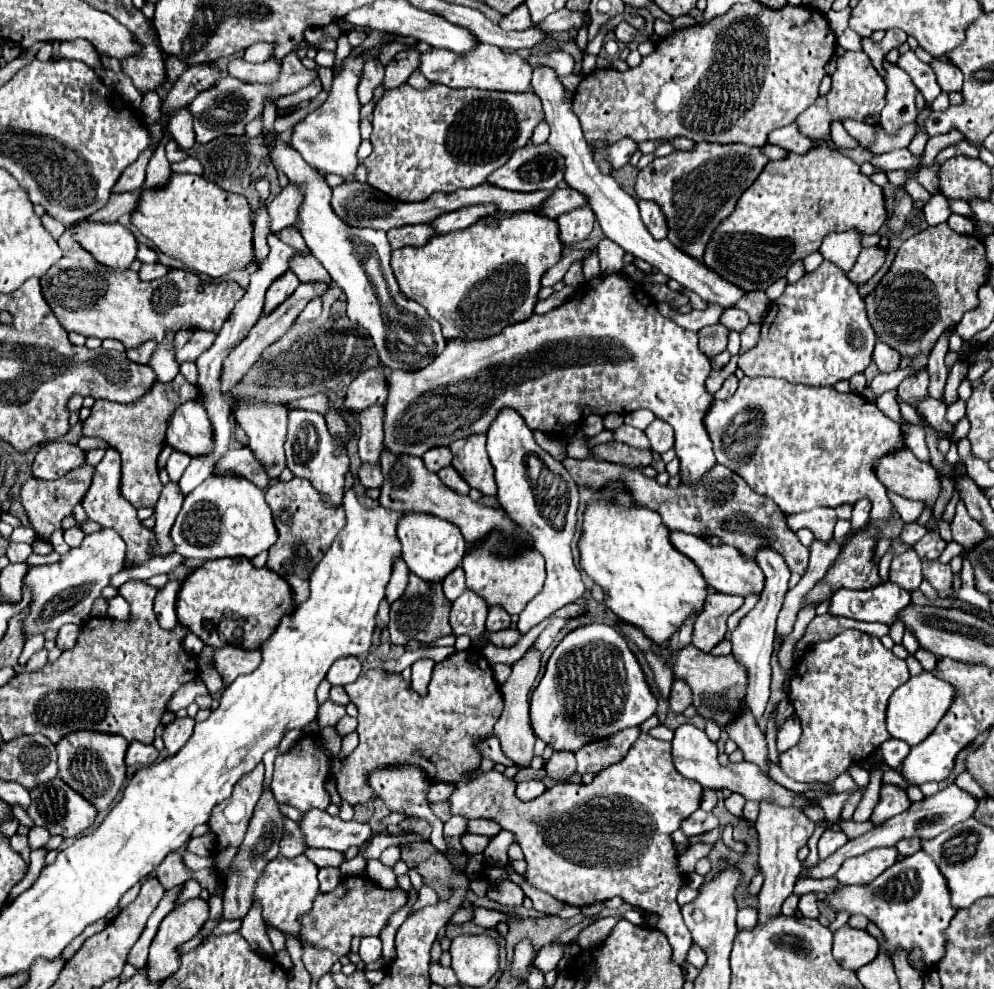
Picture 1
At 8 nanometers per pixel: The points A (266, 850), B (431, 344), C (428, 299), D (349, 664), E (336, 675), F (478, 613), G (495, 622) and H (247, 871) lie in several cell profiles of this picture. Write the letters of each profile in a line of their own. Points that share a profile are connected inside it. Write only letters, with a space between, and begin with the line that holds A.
A H
B
C
D E
F
G

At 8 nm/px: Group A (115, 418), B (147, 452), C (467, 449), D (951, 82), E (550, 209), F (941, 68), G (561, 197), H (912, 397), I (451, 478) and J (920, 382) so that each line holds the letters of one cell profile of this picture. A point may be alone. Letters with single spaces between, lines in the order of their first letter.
A B
C
D F
E G
H J
I

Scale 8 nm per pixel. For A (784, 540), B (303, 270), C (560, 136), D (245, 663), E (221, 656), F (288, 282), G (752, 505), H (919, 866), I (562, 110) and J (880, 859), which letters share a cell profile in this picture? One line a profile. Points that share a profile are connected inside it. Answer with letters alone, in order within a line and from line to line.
A G
B
C I
D E
F
H
J

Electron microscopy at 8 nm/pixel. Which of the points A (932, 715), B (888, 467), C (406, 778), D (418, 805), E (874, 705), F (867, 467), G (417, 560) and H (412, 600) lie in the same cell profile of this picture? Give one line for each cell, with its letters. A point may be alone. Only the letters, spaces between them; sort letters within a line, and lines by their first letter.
A
B
C D
E
F
G
H

